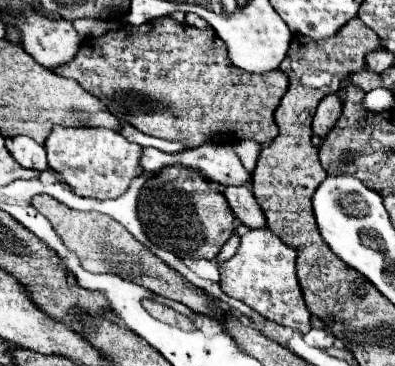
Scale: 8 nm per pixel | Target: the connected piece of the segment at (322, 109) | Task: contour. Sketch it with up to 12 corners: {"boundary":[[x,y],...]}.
{"boundary":[[328,94],[318,104],[314,134],[324,138],[336,126],[342,100]]}

